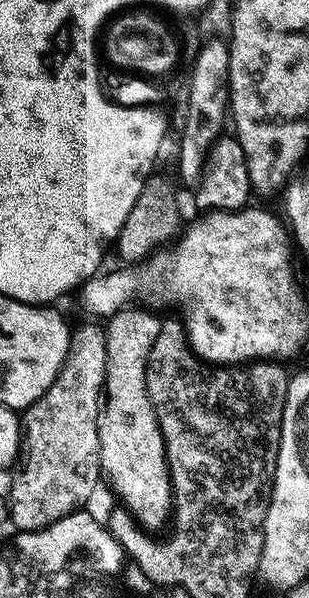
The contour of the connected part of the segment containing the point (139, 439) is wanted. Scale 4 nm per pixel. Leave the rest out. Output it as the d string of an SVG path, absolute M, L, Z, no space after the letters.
M127 307L118 310L105 322L108 363L106 364L106 388L102 411L98 415L98 434L100 435L100 455L98 464L101 472L110 480L114 493L123 501L125 512L129 513L139 526L146 531L167 528L174 508L174 488L170 482L170 468L166 462L166 441L162 438L162 427L158 412L152 407L152 399L146 386L146 368L152 343L160 335L163 318L146 307Z

